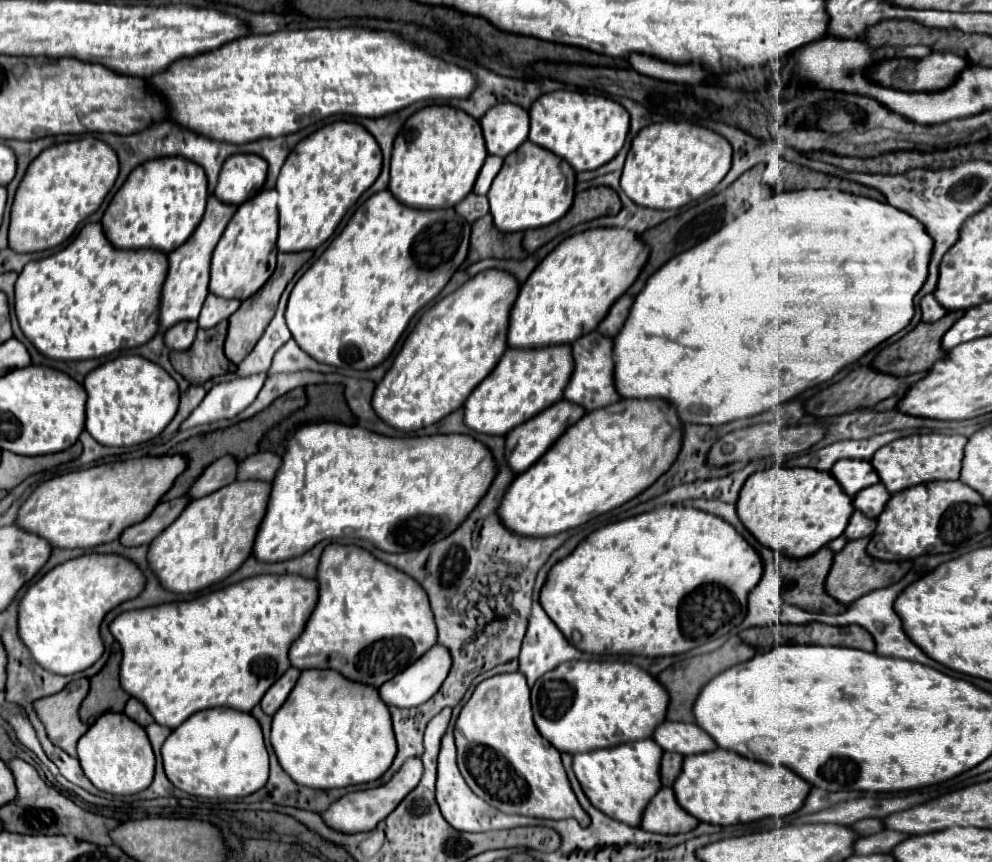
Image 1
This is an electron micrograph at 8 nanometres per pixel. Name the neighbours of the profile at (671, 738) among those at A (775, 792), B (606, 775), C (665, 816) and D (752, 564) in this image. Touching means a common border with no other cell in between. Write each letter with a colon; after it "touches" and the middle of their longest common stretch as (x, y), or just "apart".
A: touches (701, 752)
B: touches (658, 743)
C: apart
D: apart

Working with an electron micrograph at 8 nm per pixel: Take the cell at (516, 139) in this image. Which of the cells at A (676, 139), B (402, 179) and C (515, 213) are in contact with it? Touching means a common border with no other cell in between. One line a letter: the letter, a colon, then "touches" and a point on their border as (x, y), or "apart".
A: apart
B: touches (483, 138)
C: touches (514, 149)

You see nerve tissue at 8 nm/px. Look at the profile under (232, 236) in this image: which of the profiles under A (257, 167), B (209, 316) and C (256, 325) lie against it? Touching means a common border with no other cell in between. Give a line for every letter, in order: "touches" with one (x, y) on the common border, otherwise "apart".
A: touches (251, 197)
B: touches (224, 297)
C: touches (261, 286)

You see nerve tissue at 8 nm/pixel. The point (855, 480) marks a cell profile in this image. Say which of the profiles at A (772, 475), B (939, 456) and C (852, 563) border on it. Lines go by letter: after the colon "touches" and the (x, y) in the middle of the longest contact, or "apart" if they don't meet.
A: touches (840, 486)
B: touches (875, 470)
C: apart

